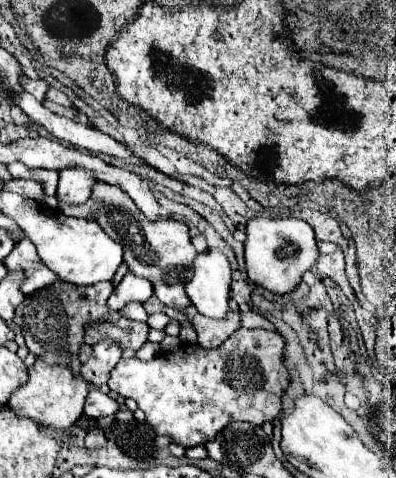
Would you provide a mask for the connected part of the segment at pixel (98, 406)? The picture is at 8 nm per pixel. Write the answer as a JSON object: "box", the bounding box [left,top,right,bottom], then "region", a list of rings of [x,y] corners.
{"box":[85,387,119,419],"region":[[[91,387],[87,401],[85,401],[85,415],[87,417],[99,419],[99,417],[105,417],[105,415],[115,415],[117,409],[119,409],[119,405],[117,405],[115,399],[101,393],[97,387]]]}

